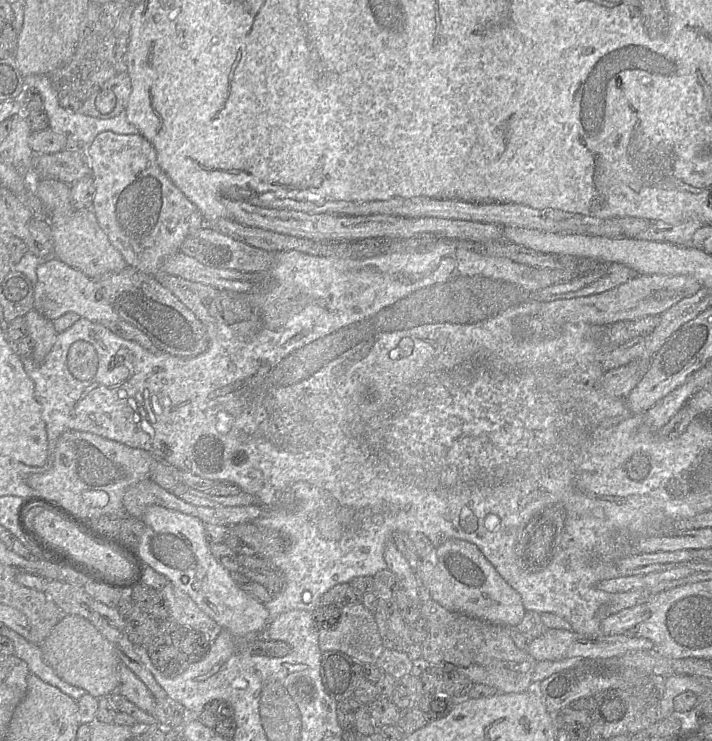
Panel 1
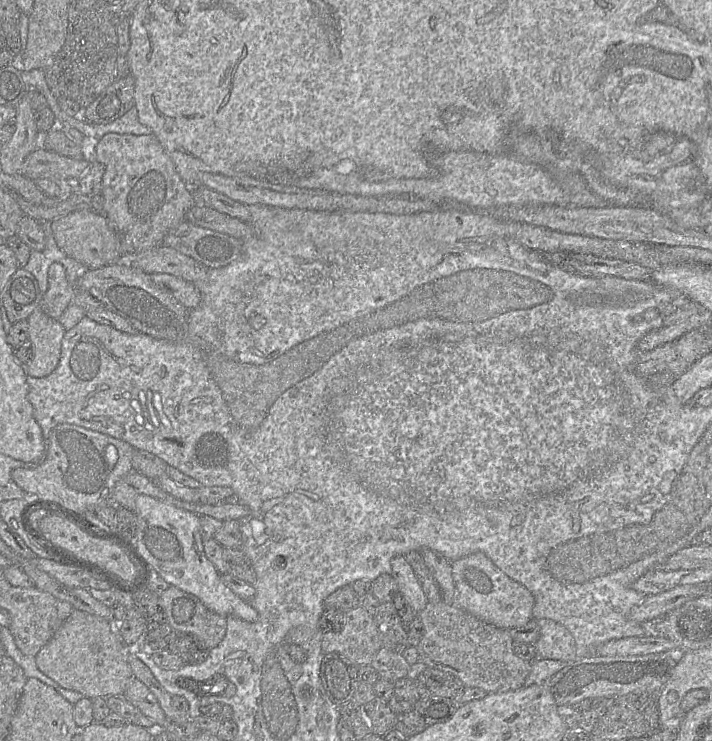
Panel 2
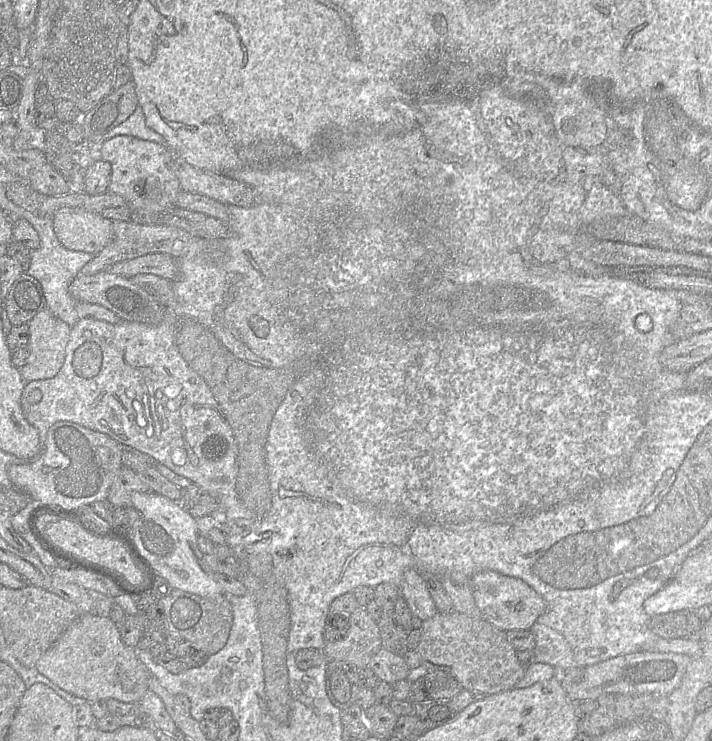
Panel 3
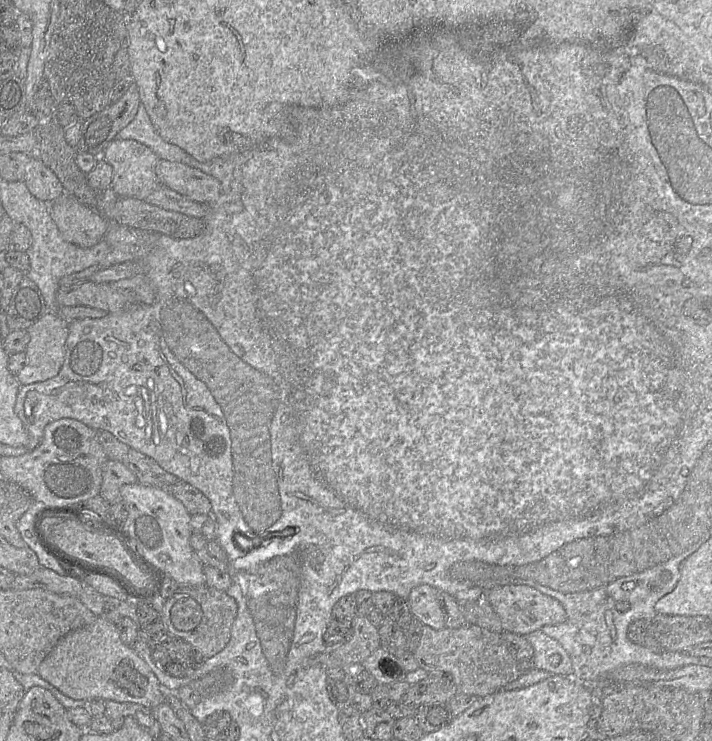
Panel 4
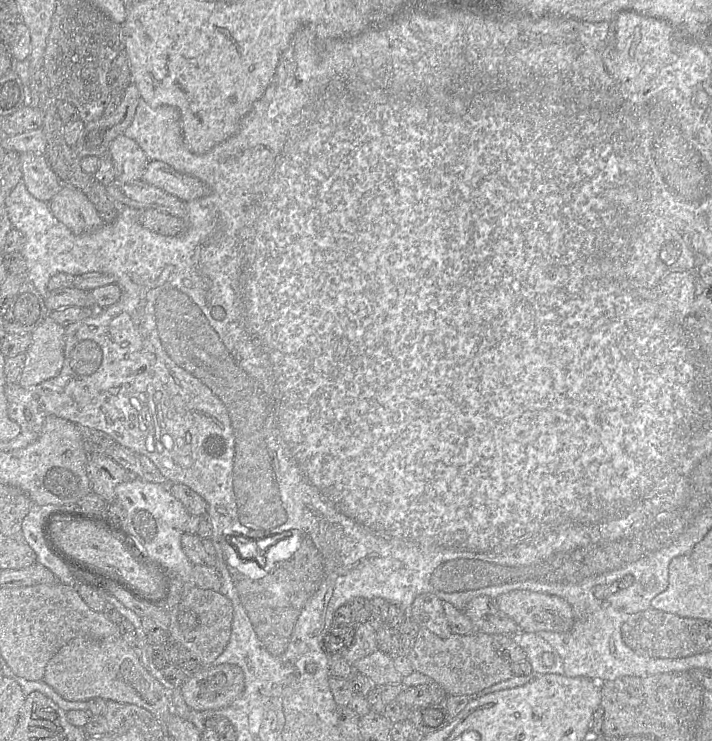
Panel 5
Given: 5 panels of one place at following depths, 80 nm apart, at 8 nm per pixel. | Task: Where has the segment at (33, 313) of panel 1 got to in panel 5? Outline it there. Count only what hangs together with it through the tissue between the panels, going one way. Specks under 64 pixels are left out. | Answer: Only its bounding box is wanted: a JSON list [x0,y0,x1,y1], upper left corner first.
[18,316,65,388]

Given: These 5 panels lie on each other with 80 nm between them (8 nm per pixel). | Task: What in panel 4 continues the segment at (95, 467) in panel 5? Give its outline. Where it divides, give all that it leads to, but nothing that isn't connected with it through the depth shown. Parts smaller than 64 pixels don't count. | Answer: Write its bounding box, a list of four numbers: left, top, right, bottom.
[99,459,137,504]

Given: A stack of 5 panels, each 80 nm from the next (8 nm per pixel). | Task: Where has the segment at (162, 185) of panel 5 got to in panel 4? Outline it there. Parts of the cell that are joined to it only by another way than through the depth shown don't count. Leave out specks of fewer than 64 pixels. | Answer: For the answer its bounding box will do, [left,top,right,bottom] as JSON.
[156,159,221,204]

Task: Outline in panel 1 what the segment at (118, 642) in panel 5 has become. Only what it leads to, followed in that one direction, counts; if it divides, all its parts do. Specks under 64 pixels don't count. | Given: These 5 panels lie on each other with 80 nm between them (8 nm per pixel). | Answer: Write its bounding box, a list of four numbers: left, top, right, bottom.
[40,614,120,698]

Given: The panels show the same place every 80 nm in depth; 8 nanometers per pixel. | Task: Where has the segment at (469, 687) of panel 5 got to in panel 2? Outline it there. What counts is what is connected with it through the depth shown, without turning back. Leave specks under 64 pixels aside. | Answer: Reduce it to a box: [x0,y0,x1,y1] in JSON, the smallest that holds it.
[417,602,531,693]

